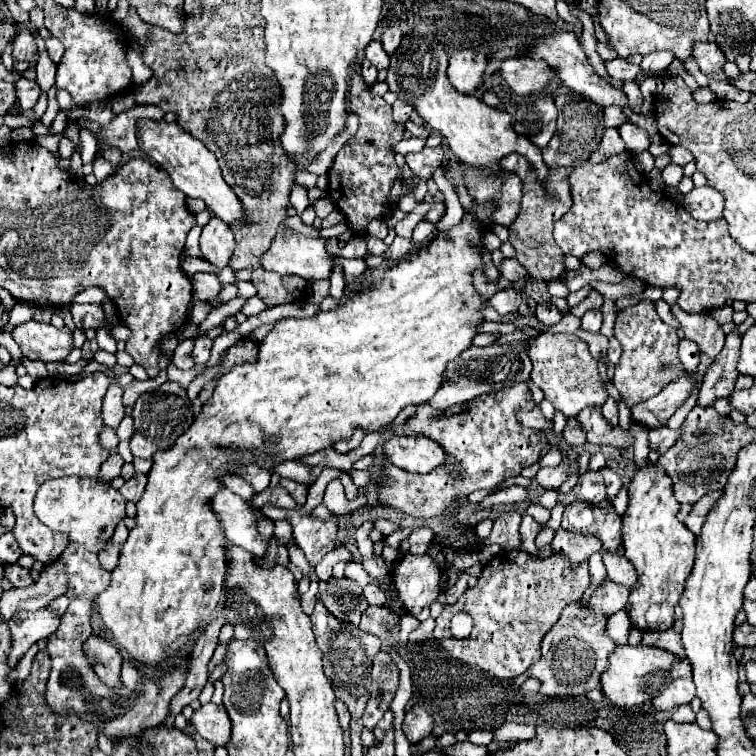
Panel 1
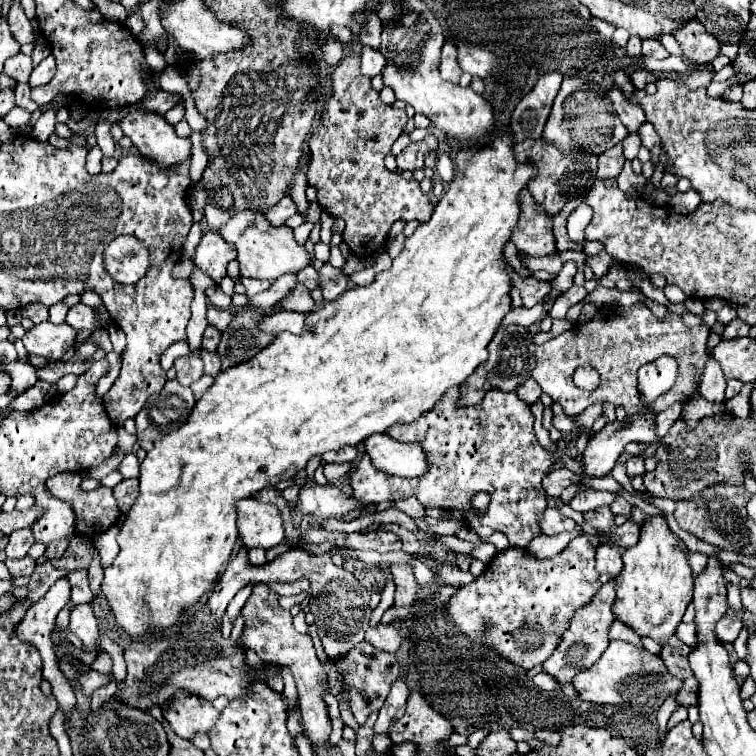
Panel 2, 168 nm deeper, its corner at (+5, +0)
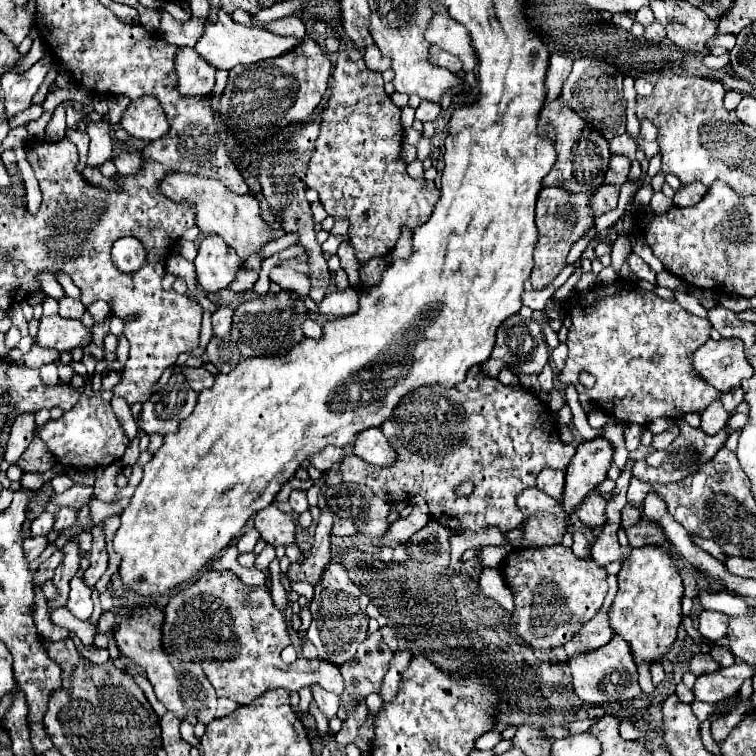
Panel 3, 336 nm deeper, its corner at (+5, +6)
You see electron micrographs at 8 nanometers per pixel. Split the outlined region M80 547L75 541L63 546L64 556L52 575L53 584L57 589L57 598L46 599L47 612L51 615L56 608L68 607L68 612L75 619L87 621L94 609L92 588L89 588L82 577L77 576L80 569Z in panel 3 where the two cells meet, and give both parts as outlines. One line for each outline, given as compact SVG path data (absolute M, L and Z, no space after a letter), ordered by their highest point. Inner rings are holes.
M72 540L63 546L64 556L60 564L55 568L51 580L57 589L57 598L46 599L48 615L55 612L56 608L67 606L71 579L76 576L75 574L80 569L79 564L82 559L80 551L79 545Z
M76 575L71 579L67 607L75 619L87 621L90 618L94 609L91 593L92 588L83 582L82 577Z

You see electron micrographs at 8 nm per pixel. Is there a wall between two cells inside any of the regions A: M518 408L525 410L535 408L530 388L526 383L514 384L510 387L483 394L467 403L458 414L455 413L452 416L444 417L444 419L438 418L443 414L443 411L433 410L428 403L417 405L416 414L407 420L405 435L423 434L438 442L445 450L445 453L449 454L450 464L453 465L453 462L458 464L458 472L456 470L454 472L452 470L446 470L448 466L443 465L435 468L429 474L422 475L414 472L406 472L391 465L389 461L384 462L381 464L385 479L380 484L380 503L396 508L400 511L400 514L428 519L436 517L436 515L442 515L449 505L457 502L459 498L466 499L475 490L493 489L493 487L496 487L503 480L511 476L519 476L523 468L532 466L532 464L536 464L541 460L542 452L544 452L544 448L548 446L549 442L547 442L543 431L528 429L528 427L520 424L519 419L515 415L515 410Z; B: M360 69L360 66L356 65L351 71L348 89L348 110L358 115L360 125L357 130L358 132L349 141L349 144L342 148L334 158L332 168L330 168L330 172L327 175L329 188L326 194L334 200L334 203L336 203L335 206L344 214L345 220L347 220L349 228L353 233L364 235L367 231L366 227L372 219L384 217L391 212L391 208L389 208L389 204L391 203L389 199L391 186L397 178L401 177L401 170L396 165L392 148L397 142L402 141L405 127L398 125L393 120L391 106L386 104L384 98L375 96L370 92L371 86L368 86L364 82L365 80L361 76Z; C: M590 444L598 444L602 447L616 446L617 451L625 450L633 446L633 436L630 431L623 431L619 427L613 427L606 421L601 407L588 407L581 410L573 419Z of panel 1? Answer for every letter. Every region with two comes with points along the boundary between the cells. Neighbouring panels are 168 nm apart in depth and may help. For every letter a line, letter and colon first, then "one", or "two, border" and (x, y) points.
A: one
B: one
C: one

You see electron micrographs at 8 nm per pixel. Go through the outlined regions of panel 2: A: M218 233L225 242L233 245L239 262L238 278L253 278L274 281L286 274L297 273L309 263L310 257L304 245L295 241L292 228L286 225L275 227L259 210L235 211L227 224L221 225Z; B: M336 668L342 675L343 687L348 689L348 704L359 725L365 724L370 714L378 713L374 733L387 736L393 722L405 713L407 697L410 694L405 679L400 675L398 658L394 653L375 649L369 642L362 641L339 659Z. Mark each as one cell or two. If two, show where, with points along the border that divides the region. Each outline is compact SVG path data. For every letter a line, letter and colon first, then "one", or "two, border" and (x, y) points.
A: one
B: two, border (400, 675), (392, 682), (378, 712)

